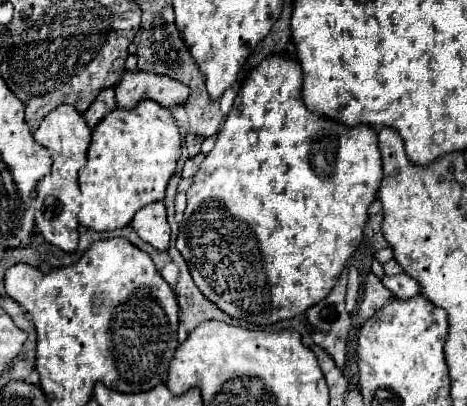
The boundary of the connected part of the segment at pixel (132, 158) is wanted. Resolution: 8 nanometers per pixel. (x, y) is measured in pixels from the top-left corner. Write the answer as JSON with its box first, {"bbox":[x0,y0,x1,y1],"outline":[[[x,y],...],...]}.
{"bbox":[79,101,181,231],"outline":[[[141,101],[135,109],[111,111],[95,129],[87,151],[87,165],[79,169],[79,225],[93,231],[121,229],[133,221],[133,215],[149,203],[163,201],[169,179],[175,173],[181,157],[181,135],[175,127],[169,109],[163,109],[155,101]]]}

